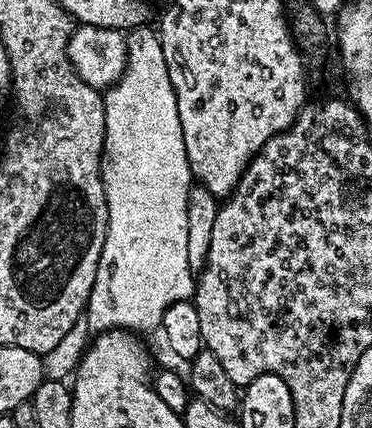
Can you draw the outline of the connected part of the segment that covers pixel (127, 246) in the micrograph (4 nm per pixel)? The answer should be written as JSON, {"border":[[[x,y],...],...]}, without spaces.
{"border":[[[151,27],[133,28],[127,33],[128,61],[124,73],[119,80],[103,93],[106,110],[106,130],[104,131],[104,154],[102,157],[102,175],[104,193],[108,203],[108,229],[102,254],[98,258],[98,274],[94,278],[94,286],[90,290],[90,298],[86,309],[88,324],[93,333],[109,332],[112,328],[123,328],[129,332],[145,334],[157,331],[166,310],[182,300],[192,300],[196,295],[197,277],[190,270],[190,258],[186,258],[186,210],[188,209],[188,191],[194,187],[192,168],[186,158],[186,142],[182,142],[182,122],[178,122],[178,102],[174,94],[174,86],[170,82],[170,74],[166,66],[166,58],[162,54],[159,35],[151,32]]]}

